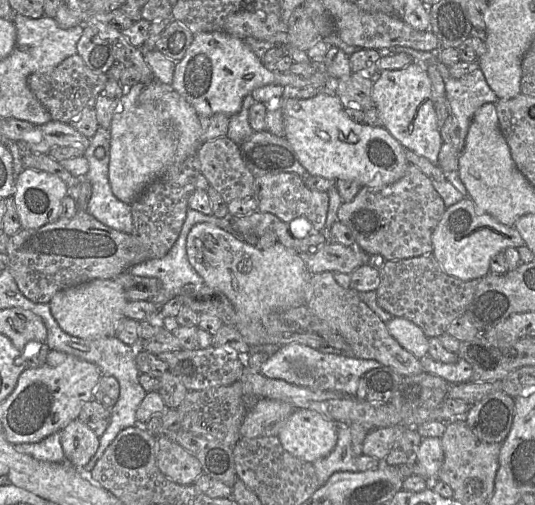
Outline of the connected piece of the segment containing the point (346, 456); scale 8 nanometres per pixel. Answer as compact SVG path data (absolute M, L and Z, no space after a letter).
M337 424L337 443L325 457L317 459L314 465L318 485L324 486L336 472L358 472L357 456L352 450L349 425Z

